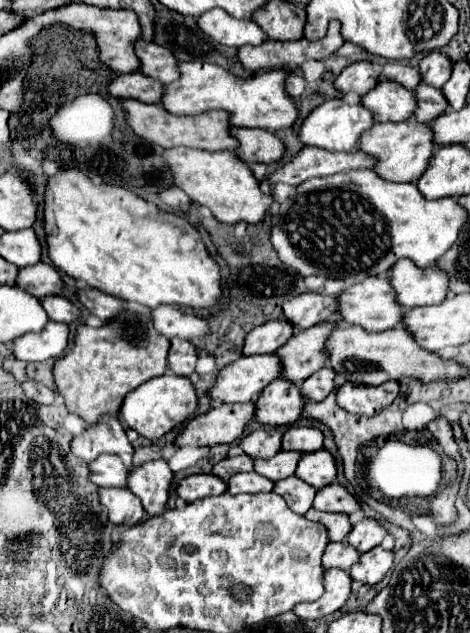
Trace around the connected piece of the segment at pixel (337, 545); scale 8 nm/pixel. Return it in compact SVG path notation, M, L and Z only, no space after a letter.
M330 542L324 550L322 564L324 568L340 568L340 570L350 570L354 564L360 562L360 552L352 548L348 542Z

